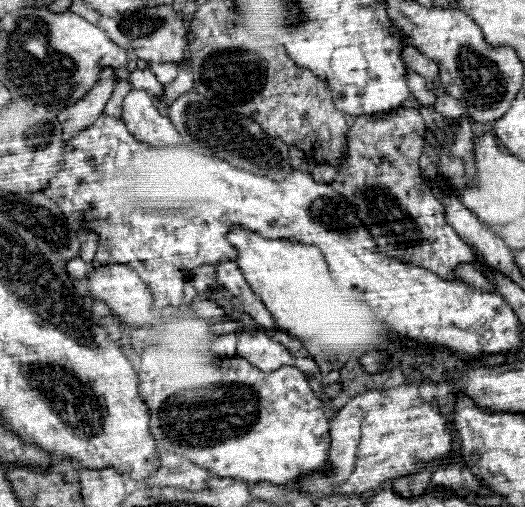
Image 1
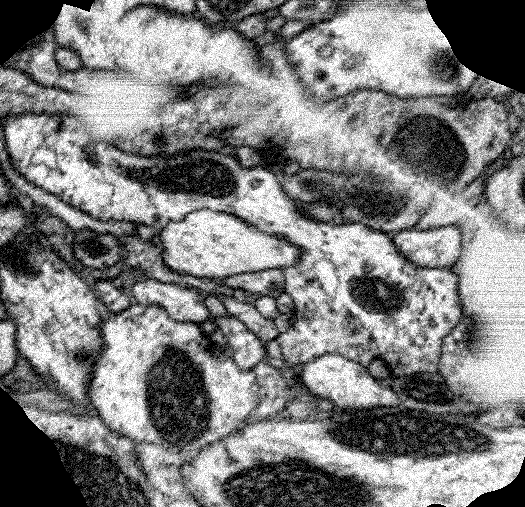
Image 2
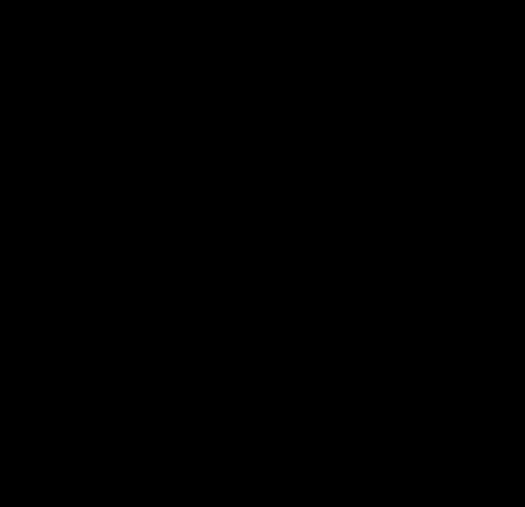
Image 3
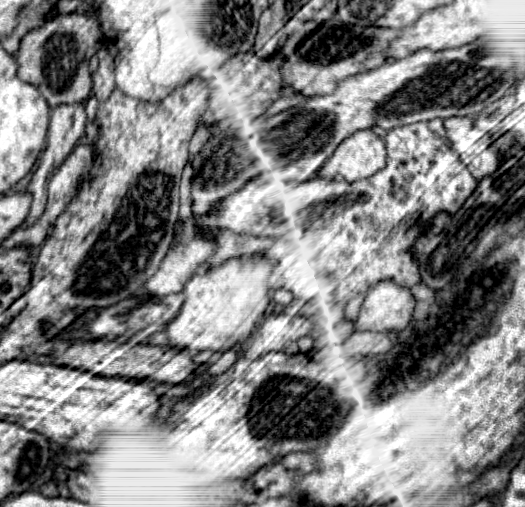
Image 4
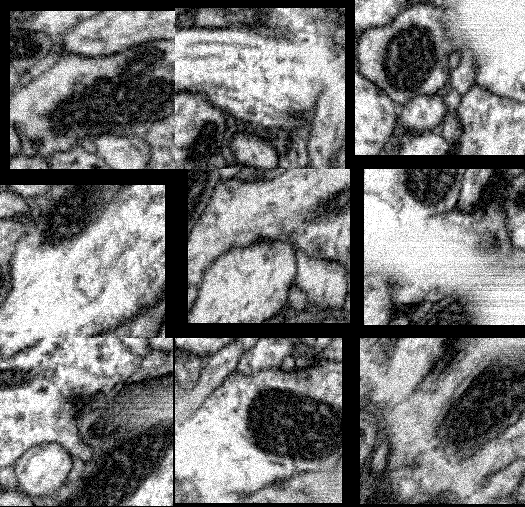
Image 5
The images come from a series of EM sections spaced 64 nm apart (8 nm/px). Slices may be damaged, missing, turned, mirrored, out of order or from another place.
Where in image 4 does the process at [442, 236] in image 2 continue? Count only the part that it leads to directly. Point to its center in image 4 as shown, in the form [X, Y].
[358, 157]

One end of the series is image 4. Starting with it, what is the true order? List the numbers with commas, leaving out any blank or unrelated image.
4, 5, 1, 2

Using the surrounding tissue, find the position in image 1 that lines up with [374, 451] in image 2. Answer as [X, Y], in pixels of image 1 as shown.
[38, 311]

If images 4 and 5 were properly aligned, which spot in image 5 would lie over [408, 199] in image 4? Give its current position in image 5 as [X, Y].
[60, 380]

